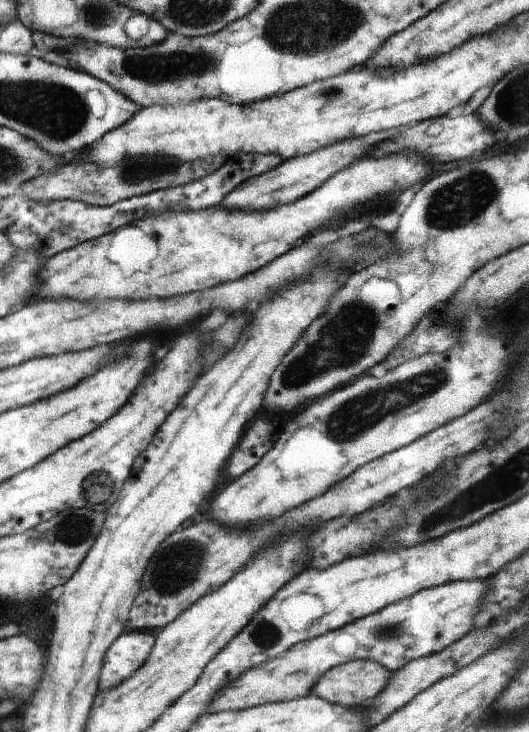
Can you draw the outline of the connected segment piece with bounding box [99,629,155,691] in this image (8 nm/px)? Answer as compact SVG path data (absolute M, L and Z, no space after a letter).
M126 629L104 655L99 690L113 689L138 670L148 658L154 638L155 634L150 631Z

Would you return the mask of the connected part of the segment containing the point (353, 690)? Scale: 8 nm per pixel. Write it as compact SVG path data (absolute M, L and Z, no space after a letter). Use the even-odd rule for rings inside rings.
M350 661L327 670L313 686L312 694L331 703L358 709L371 702L375 696L378 696L385 689L391 677L392 672L374 661Z

